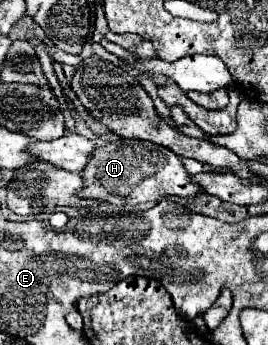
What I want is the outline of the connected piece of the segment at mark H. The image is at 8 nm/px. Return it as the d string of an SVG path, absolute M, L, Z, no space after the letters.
M112 141L92 151L90 161L86 163L84 171L80 171L84 187L76 193L84 199L98 199L112 205L138 205L156 201L156 197L164 195L178 195L178 197L192 197L200 191L196 183L192 183L190 175L182 167L178 155L170 149L164 149L154 143L146 141Z

